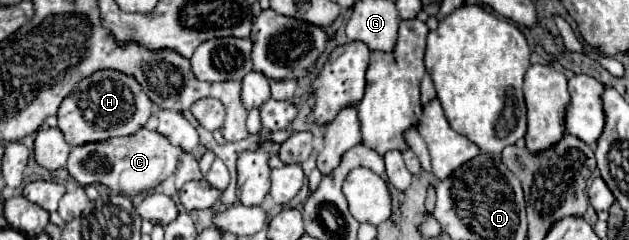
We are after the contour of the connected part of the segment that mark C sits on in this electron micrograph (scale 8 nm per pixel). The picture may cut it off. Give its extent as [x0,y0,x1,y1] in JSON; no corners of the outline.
[67,128,181,196]

